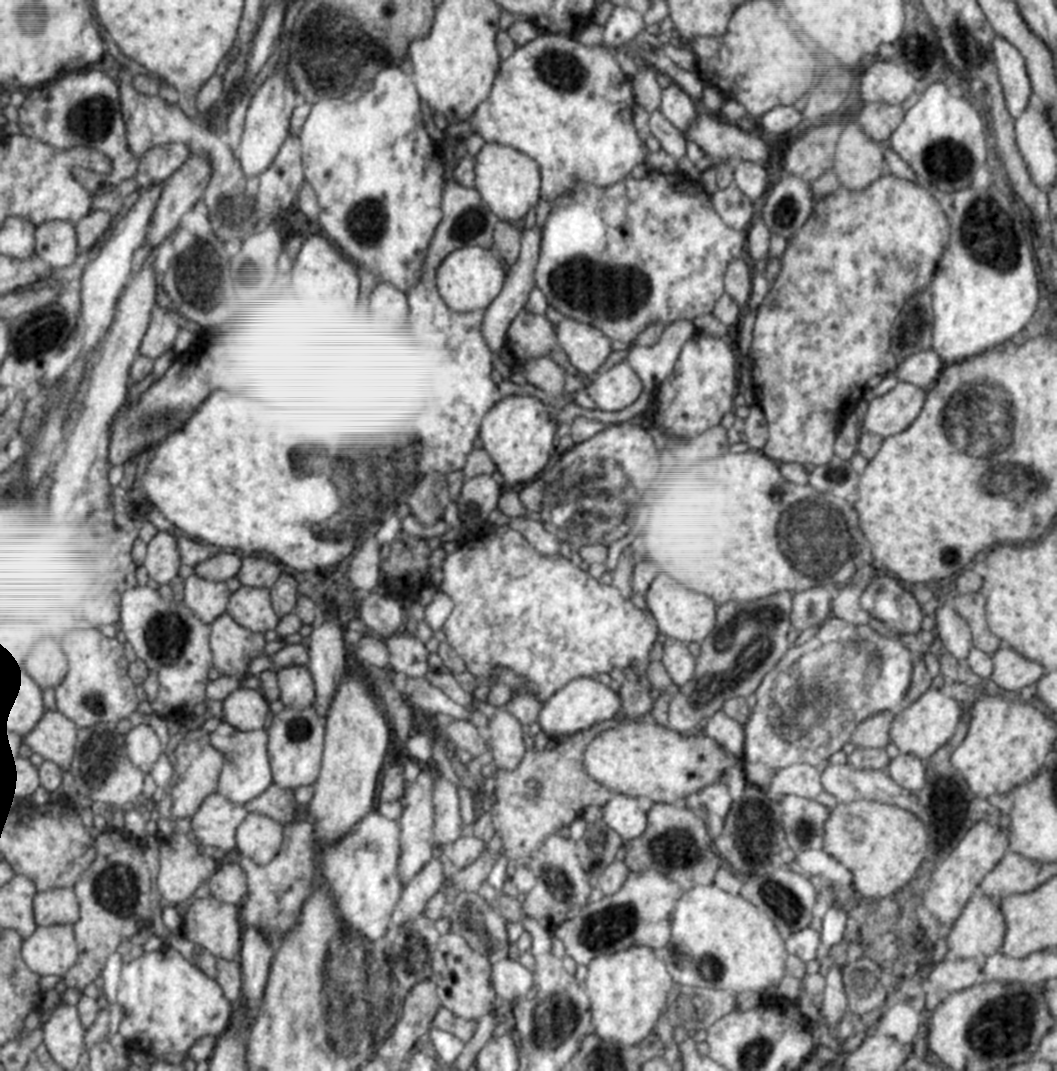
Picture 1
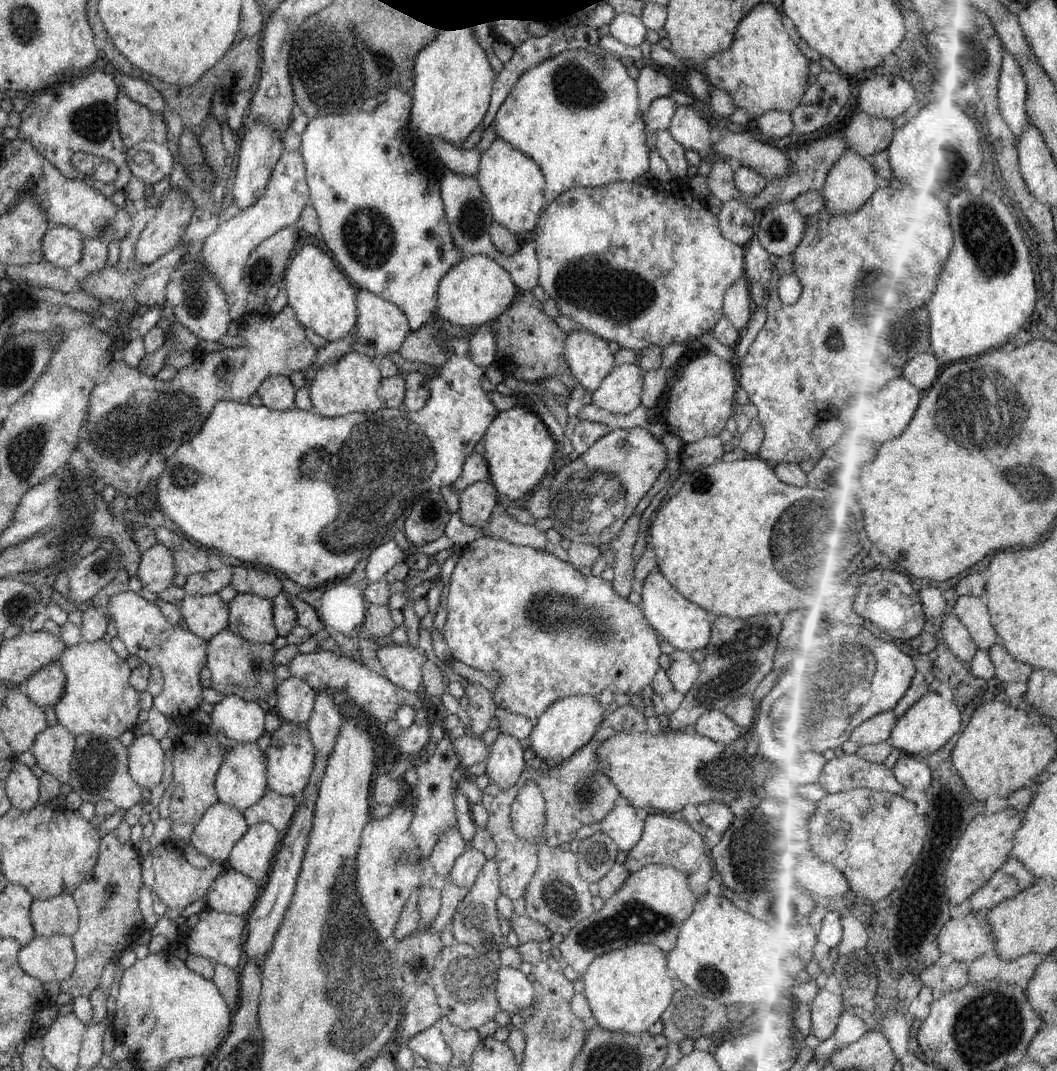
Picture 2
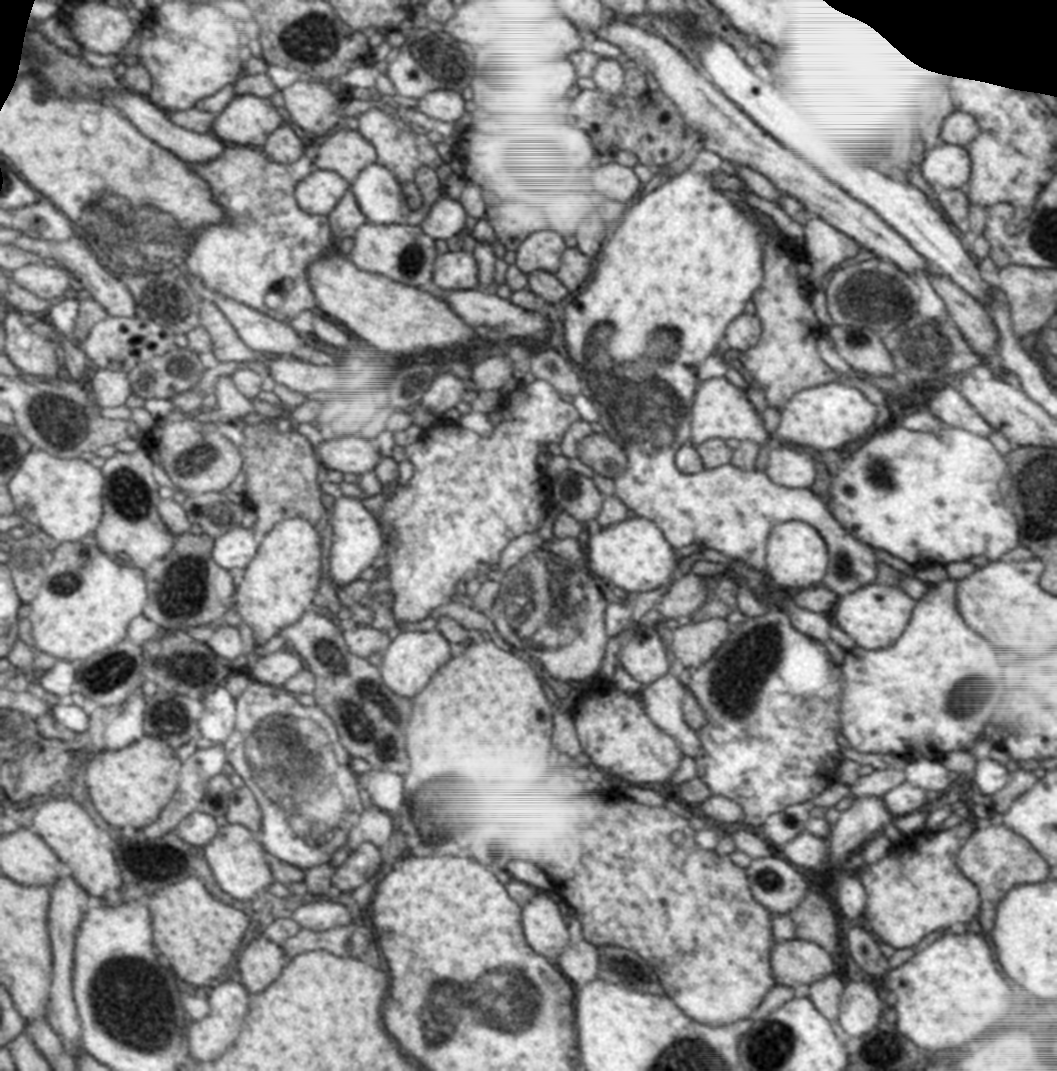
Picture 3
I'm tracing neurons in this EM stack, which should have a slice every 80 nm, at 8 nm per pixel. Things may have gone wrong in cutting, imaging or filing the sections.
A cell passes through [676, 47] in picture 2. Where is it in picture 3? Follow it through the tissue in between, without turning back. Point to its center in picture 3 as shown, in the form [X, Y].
[996, 859]

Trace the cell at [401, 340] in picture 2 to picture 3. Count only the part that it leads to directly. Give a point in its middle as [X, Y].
[793, 470]

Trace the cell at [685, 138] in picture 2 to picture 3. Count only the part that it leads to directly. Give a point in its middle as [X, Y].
[905, 799]

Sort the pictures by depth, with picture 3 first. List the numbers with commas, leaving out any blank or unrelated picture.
3, 1, 2

